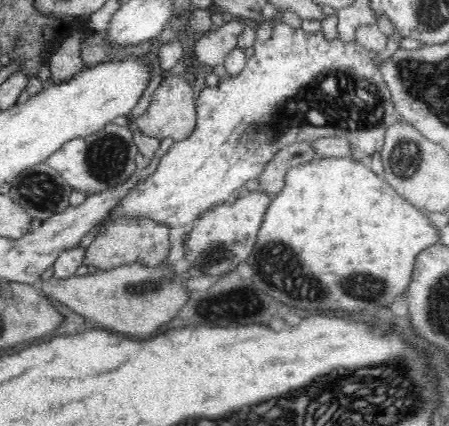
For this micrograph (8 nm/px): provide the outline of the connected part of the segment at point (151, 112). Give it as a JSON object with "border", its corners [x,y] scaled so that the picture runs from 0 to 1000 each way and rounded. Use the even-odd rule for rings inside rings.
{"border":[[[385,167],[372,174],[339,221],[327,258],[303,277],[305,305],[343,326],[412,329],[430,310],[432,293],[439,291],[434,235],[428,197],[416,192],[408,171]]]}

